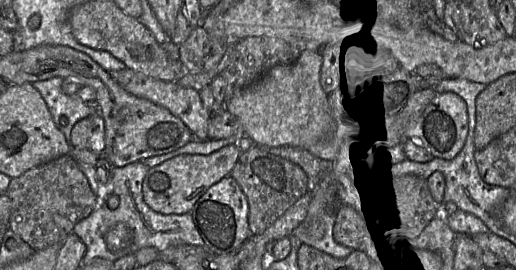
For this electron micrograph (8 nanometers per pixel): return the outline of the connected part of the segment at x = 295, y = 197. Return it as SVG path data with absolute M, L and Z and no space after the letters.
M254 146L242 152L231 176L248 199L252 235L265 232L297 201L310 193L308 174L297 164L270 153L266 147Z

